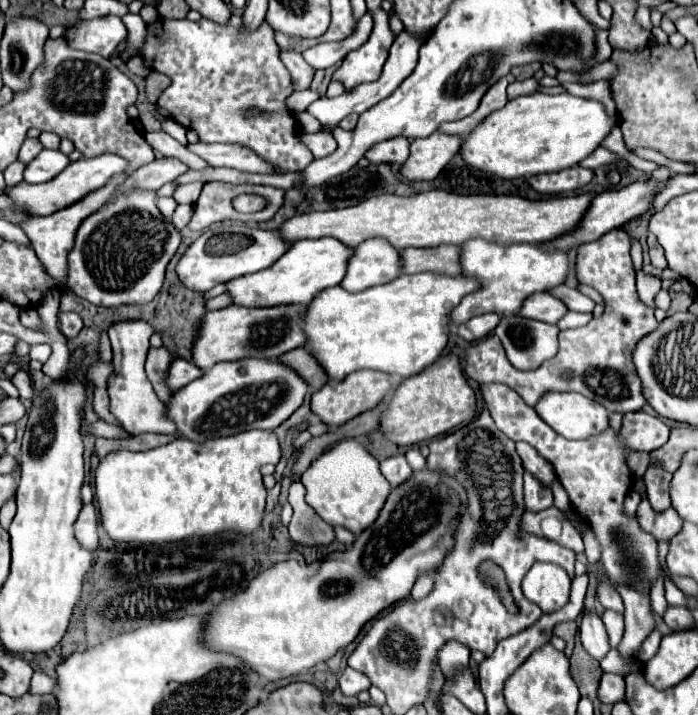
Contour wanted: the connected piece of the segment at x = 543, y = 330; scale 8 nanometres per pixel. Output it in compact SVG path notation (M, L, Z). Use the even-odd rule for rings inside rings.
M503 316L499 326L493 332L499 336L509 362L517 370L535 370L545 360L551 360L557 354L557 334L559 334L557 326L537 322L537 320L527 320L521 316Z

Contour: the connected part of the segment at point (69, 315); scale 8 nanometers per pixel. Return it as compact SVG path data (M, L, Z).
M61 312L59 314L59 330L67 340L73 340L81 328L83 328L83 322L81 322L79 314L75 314L75 312Z

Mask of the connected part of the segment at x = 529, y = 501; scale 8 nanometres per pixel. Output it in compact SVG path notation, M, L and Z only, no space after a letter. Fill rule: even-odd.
M525 474L525 504L531 512L539 512L553 506L551 490L547 490L547 486L539 486L539 482L531 478L531 474Z

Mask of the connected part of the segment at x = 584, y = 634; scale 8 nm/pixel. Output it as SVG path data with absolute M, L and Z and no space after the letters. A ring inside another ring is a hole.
M585 614L579 626L579 636L583 648L595 658L601 660L611 650L611 644L607 642L607 630L603 626L603 620L597 614Z

